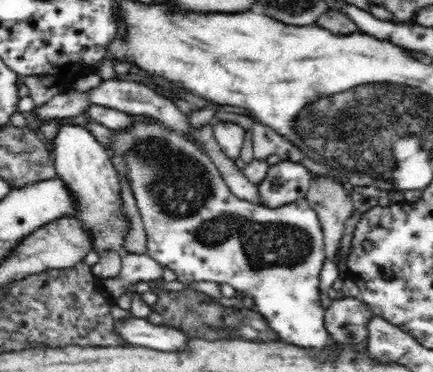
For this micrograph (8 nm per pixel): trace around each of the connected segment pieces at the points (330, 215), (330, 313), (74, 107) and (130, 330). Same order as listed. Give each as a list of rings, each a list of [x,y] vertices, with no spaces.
[[[314,178],[306,198],[319,215],[326,256],[334,259],[344,236],[346,220],[354,208],[348,186],[337,178]]]
[[[344,297],[335,299],[325,310],[324,326],[336,342],[358,344],[369,335],[367,324],[373,316],[371,309],[358,297]]]
[[[70,88],[69,91],[61,92],[47,100],[35,110],[35,116],[42,120],[62,120],[67,117],[85,114],[85,110],[92,102],[85,93]]]
[[[134,315],[123,321],[115,321],[113,329],[119,338],[135,347],[176,348],[180,340],[188,340],[184,338],[185,334],[178,329],[167,327],[164,324],[152,324],[147,318],[138,318]]]

